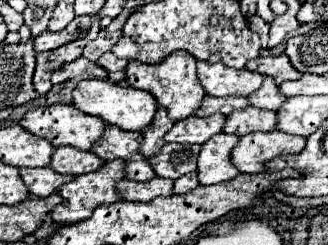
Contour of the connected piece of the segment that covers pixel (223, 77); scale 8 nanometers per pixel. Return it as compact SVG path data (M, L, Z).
M197 61L197 75L205 93L213 97L247 97L257 91L263 83L263 75L251 73L247 69L233 69L223 63Z

